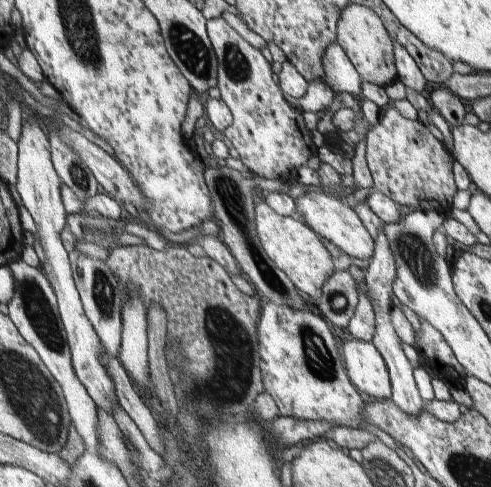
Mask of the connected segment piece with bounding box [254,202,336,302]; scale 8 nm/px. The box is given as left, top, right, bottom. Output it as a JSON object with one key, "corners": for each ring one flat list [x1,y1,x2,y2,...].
{"corners":[[265,202,256,204,254,226,256,226,258,240,260,240,259,247,262,247,262,250,268,254,268,258,288,276,296,289,309,301,318,300,326,278,336,271,332,256,322,244,322,240,295,215,280,216]]}

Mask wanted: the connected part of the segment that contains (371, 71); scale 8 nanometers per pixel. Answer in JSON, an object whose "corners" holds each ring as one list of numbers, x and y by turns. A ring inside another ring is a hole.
{"corners":[[349,3,342,10,337,23,337,44,346,52,346,56,363,81,379,87,386,87,397,80,397,69,394,60,394,44,388,35,378,14,366,6]]}

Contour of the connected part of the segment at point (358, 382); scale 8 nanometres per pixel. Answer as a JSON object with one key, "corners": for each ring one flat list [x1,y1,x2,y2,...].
{"corners":[[344,340,342,354,347,376,362,396,371,400,390,399,388,368,372,341]]}

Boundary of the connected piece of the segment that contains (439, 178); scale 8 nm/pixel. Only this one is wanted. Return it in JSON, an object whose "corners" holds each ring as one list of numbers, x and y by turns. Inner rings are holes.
{"corners":[[391,105,382,110,378,124,367,132,366,161,375,190,392,198,393,202,406,205,411,210,436,210,441,214,447,214,453,207,453,198,458,192,453,156,426,125,404,118]]}

